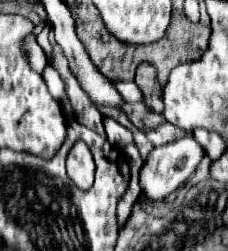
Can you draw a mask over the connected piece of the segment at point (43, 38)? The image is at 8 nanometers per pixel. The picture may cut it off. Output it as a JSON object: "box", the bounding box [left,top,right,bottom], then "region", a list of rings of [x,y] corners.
{"box":[37,22,53,62],"region":[[[45,22],[45,28],[43,28],[43,30],[37,34],[37,42],[39,42],[39,46],[45,50],[45,54],[47,54],[49,62],[51,62],[53,48],[51,48],[51,44],[49,44],[49,32],[51,32],[51,24],[49,24],[49,22]]]}

